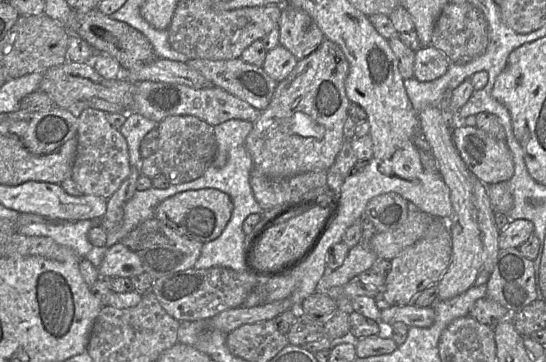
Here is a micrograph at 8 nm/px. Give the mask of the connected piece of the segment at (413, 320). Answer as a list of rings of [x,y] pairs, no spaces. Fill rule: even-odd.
[[[415,304],[393,305],[381,310],[381,321],[390,325],[402,322],[408,327],[429,328],[435,321],[435,312],[432,307]]]

